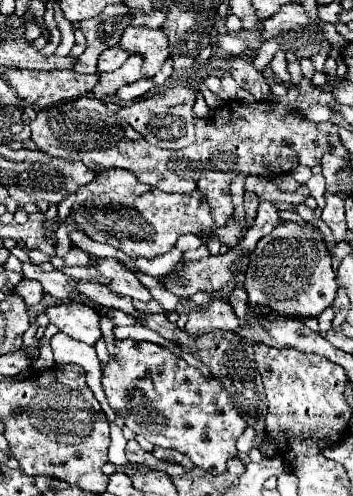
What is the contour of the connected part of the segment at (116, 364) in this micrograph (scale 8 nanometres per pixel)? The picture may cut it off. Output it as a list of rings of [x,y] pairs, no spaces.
[[[131,338],[115,340],[115,356],[111,356],[109,364],[103,366],[103,390],[111,410],[125,420],[127,428],[153,442],[155,446],[185,454],[193,466],[211,474],[223,474],[223,470],[227,470],[227,460],[237,458],[235,442],[247,428],[247,422],[233,406],[227,390],[217,378],[205,378],[197,368],[189,366],[185,360],[177,360],[177,356],[173,356],[169,350]]]

